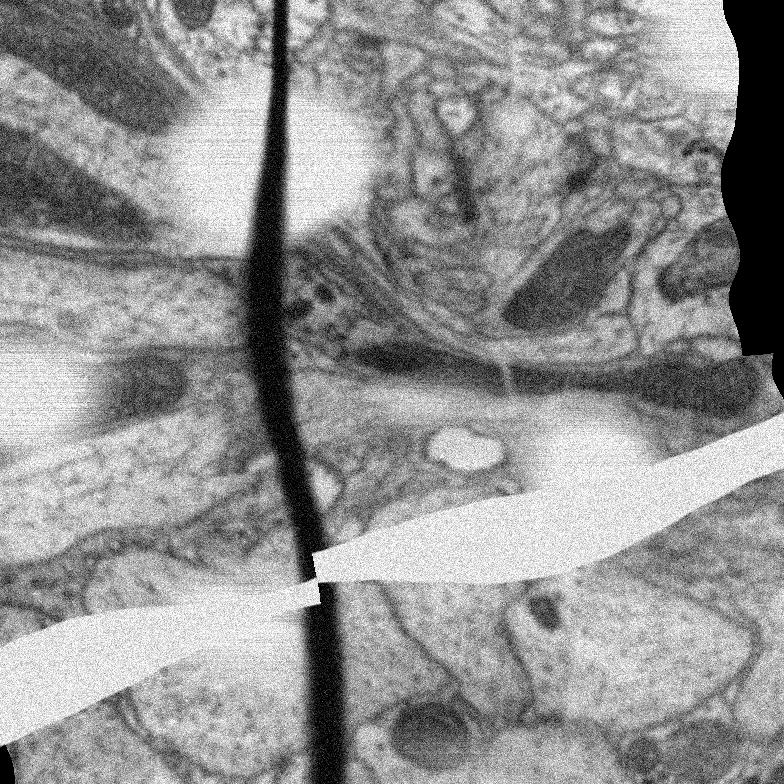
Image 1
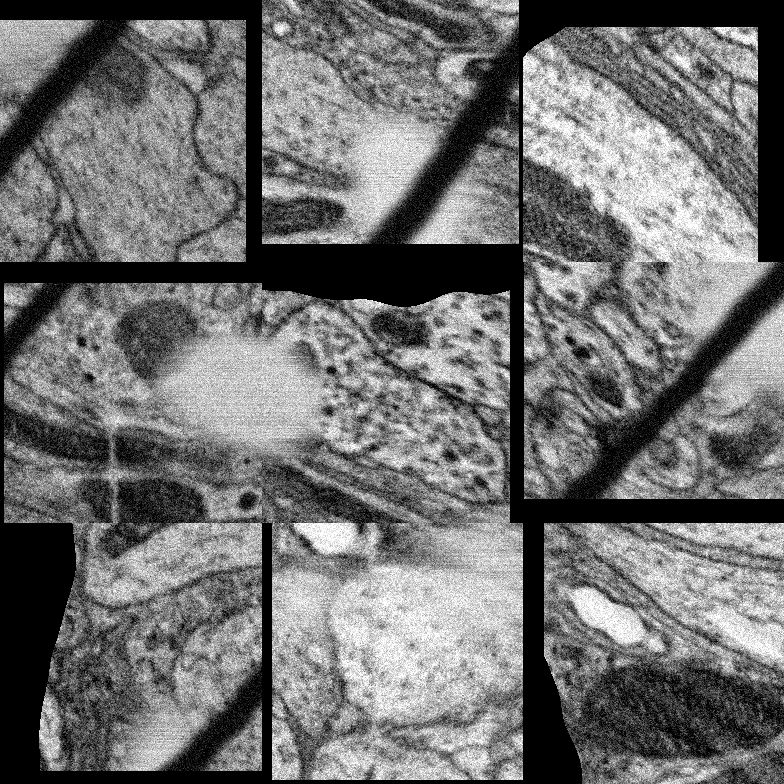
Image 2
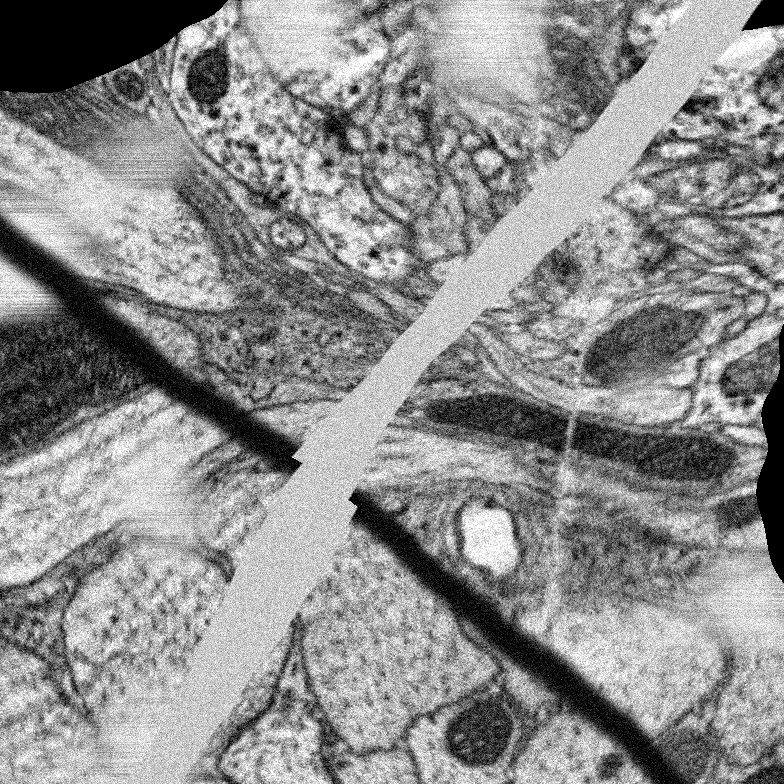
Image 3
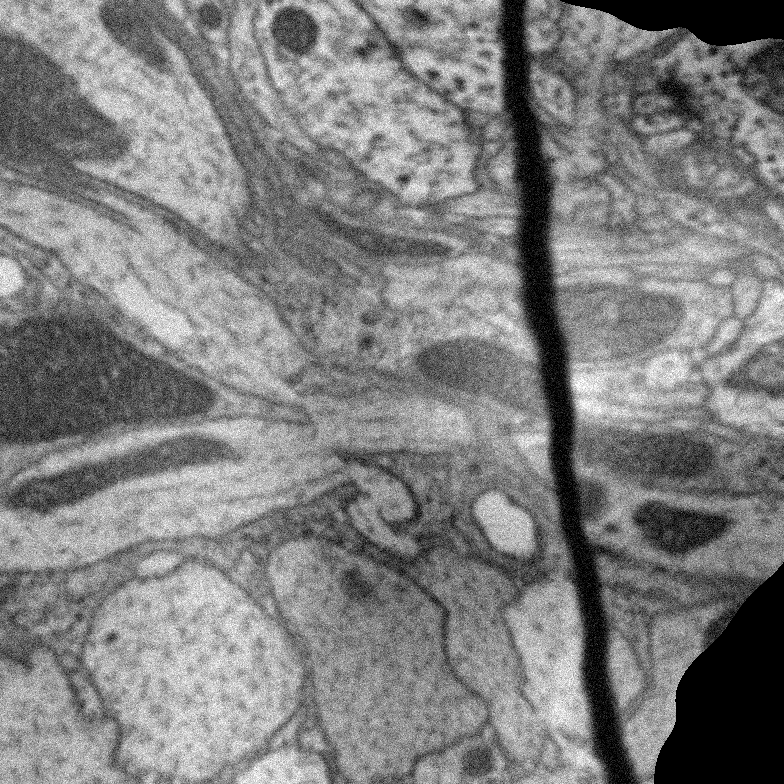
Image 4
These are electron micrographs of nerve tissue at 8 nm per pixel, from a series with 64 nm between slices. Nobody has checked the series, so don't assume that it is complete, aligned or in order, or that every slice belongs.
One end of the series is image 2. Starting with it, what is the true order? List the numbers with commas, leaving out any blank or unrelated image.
2, 4, 3, 1

